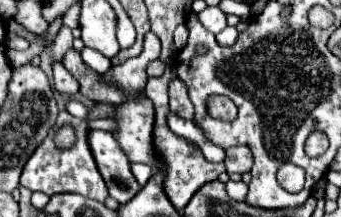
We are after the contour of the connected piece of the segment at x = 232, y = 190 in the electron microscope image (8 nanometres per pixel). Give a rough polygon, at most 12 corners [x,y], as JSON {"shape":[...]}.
{"shape":[[227,181],[231,199],[245,199],[247,185],[243,181]]}

